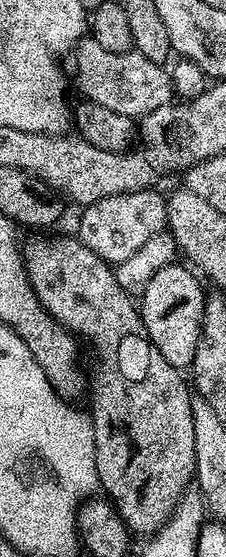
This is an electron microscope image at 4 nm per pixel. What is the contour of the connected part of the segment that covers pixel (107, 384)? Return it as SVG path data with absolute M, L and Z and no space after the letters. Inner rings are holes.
M40 234L37 240L32 240L23 245L24 265L28 271L30 282L34 286L34 294L38 294L38 302L53 316L66 331L79 338L85 345L92 347L92 352L96 355L96 369L90 372L90 396L92 392L92 408L90 415L92 418L92 429L94 430L94 446L96 447L96 469L100 478L100 488L106 493L107 499L116 508L117 514L124 520L130 533L143 538L151 537L159 528L167 524L172 512L180 504L180 499L189 491L196 474L196 451L194 450L194 422L192 421L192 402L194 399L193 389L189 381L182 377L181 369L175 368L159 353L159 350L151 342L150 334L147 333L143 324L141 309L137 301L118 282L113 265L106 263L102 258L82 243L75 235L72 236L48 236L52 234Z

